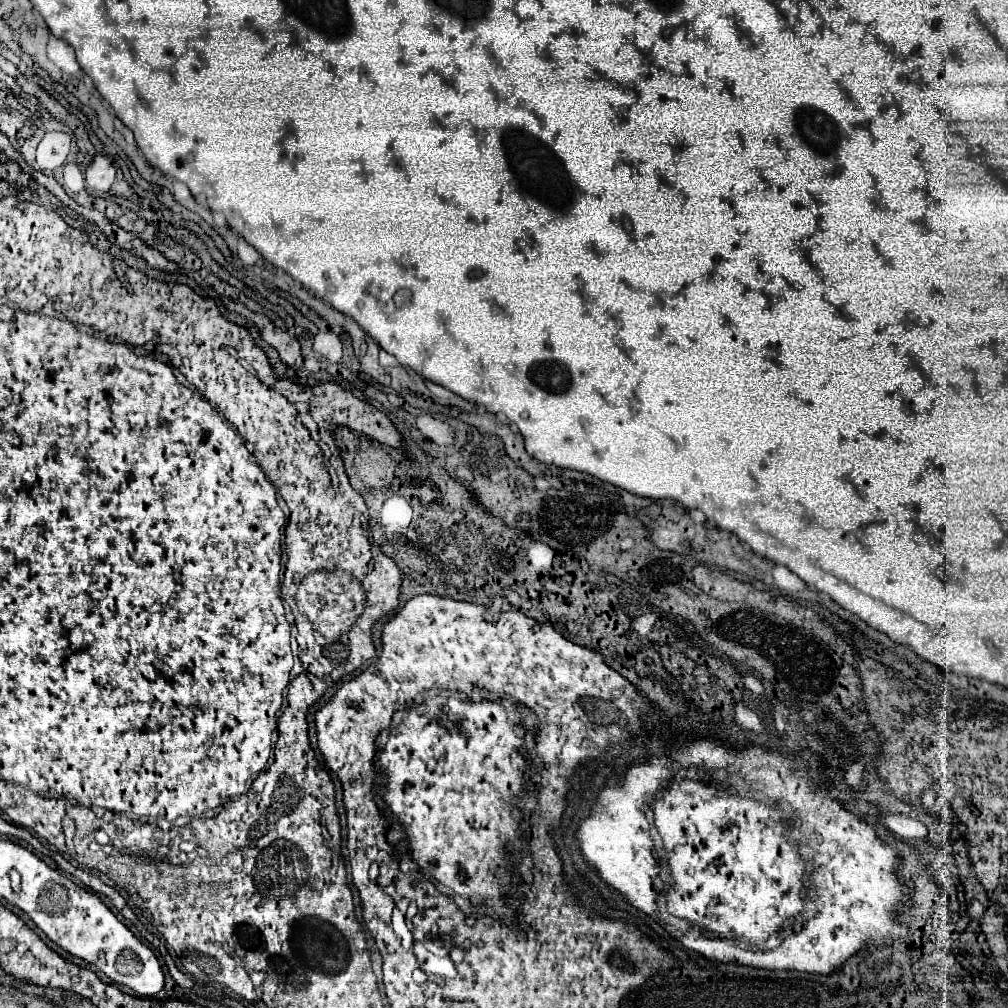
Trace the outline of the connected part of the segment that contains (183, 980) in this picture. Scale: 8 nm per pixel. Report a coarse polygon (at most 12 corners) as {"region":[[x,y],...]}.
{"region":[[168,960],[170,976],[184,990],[192,990],[194,982]]}

